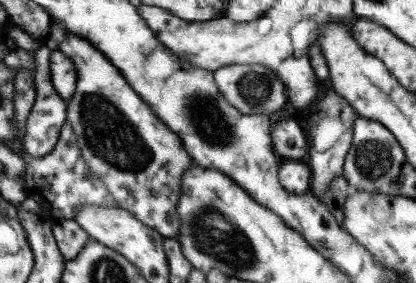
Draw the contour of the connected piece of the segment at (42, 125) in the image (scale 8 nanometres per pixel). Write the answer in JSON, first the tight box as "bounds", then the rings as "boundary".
{"bounds":[22,45,67,157],"boundary":[[[43,45],[36,49],[36,51],[32,51],[35,57],[35,72],[33,73],[35,100],[25,119],[26,123],[22,141],[23,150],[30,157],[44,157],[47,153],[51,153],[54,144],[57,142],[61,125],[65,123],[65,109],[67,104],[52,87],[49,76],[49,53],[50,50]]]}

